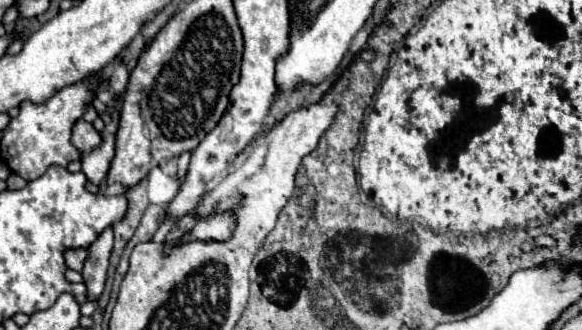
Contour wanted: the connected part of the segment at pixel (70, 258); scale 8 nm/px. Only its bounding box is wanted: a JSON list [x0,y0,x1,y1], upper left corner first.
[65,248,87,272]

